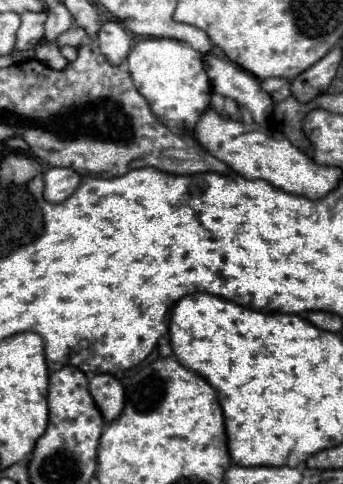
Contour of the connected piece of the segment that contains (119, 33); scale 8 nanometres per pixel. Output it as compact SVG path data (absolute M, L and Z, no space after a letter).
M118 22L102 24L98 32L98 46L112 66L120 66L122 60L126 60L130 54L130 38Z

